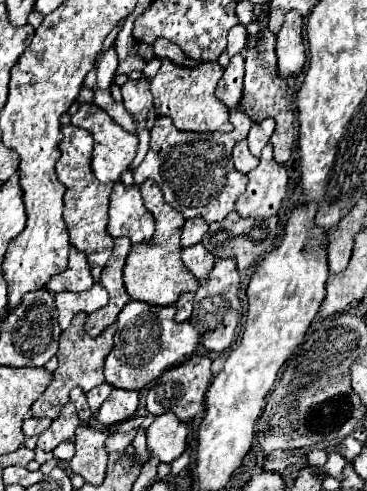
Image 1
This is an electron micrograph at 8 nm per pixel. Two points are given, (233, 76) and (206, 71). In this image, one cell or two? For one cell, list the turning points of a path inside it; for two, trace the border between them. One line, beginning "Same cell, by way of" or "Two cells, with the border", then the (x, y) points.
Two cells, with the border (224, 69), (215, 94), (218, 101), (221, 101), (222, 105), (225, 105), (226, 109), (230, 111)

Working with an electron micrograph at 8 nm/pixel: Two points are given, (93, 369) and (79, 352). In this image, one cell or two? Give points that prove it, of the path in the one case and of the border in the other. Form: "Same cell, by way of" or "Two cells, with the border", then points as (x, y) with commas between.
Same cell, by way of (85, 359)

